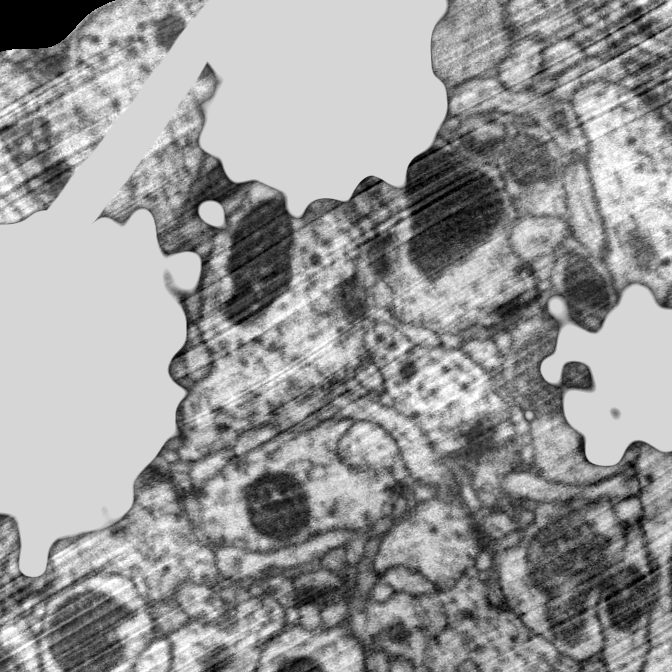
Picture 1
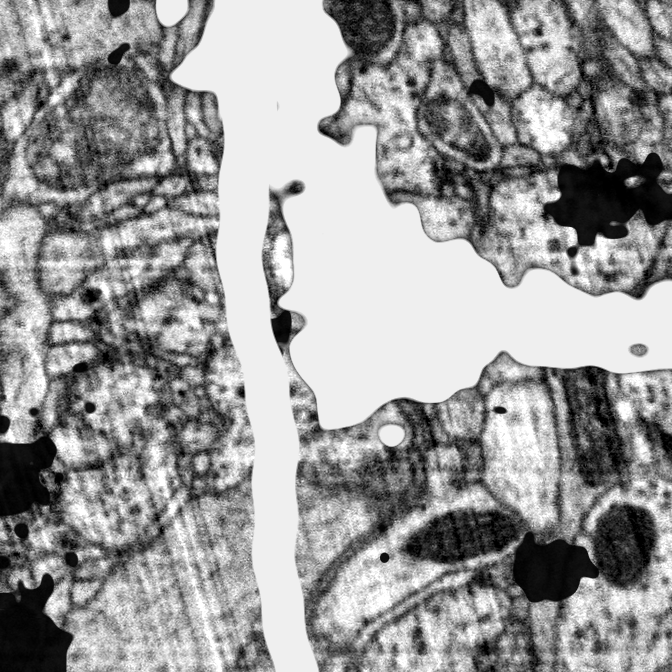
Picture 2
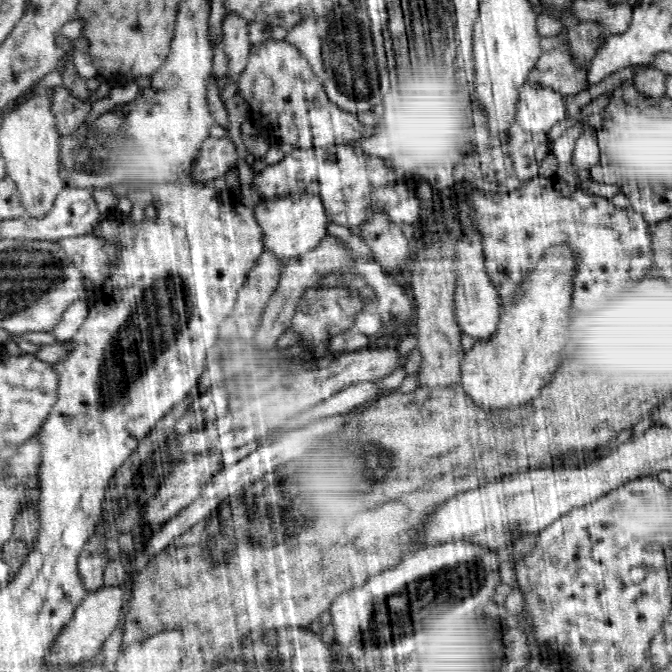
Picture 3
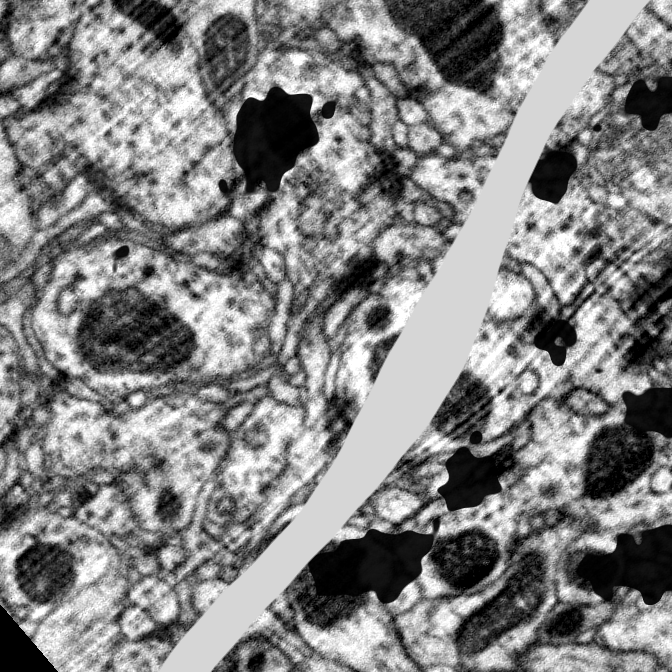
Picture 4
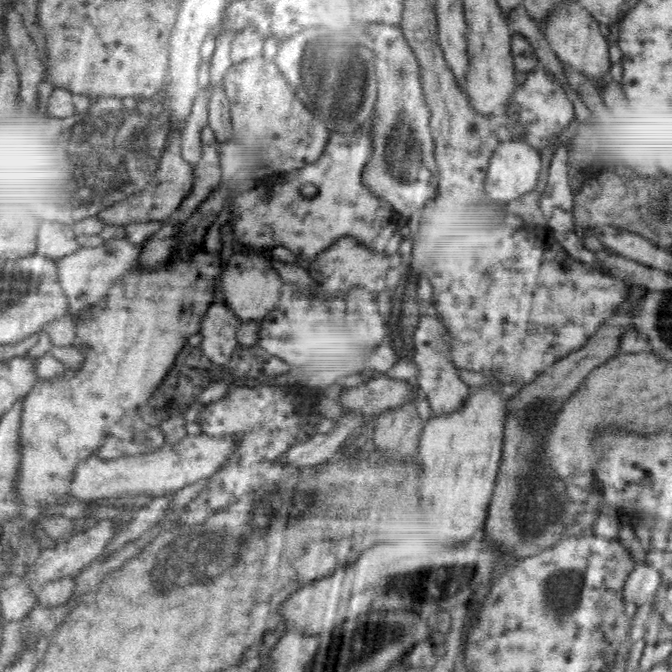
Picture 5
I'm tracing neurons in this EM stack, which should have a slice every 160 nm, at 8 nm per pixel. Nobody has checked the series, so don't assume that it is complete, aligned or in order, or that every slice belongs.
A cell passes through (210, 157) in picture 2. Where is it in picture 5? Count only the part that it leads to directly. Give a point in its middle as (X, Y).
(209, 172)

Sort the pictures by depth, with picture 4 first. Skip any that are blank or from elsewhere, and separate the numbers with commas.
4, 1, 2, 5, 3

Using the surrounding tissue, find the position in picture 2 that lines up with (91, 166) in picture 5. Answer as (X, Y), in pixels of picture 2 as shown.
(93, 143)

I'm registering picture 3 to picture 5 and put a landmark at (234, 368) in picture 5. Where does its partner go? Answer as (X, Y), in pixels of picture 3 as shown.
(269, 334)

